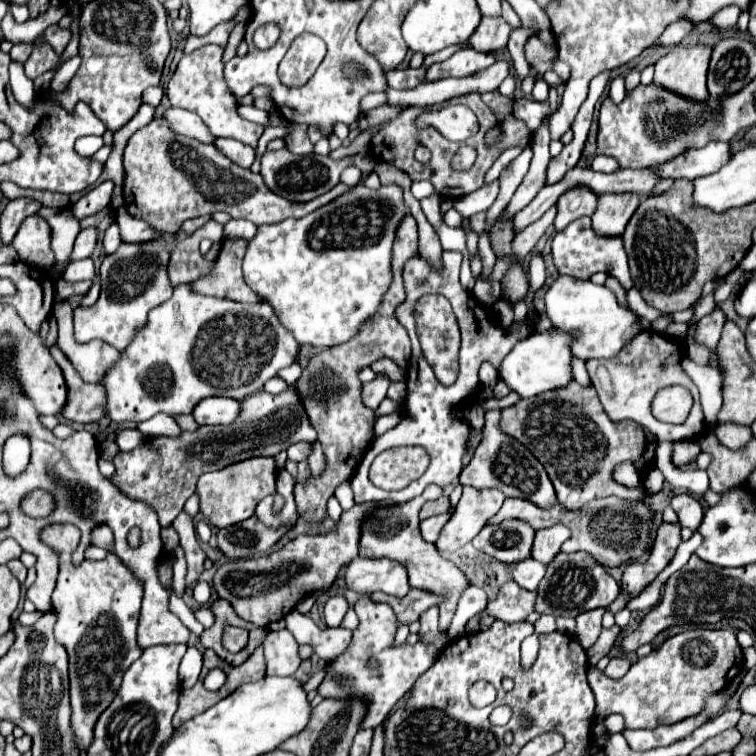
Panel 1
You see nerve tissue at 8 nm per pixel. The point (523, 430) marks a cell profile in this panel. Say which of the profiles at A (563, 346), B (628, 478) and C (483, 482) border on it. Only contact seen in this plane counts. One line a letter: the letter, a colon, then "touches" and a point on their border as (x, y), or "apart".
A: touches (548, 391)
B: touches (623, 483)
C: touches (531, 453)

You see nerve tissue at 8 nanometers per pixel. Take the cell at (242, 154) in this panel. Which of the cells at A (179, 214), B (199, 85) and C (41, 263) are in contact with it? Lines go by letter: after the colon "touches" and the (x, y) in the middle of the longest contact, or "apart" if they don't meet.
A: touches (230, 157)
B: touches (225, 137)
C: apart

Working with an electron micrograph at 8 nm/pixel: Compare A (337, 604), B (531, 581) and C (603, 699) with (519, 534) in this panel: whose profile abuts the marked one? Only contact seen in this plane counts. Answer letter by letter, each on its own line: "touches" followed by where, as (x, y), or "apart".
A: apart
B: touches (522, 559)
C: apart

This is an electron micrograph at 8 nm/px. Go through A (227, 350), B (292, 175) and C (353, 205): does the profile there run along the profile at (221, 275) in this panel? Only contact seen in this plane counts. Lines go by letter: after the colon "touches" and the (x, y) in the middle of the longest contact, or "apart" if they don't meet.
A: touches (222, 297)
B: apart
C: touches (243, 275)

